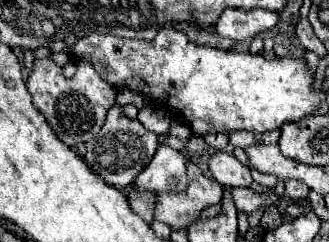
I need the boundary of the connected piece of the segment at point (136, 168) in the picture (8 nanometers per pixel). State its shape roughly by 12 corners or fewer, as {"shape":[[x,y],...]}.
{"shape":[[122,108],[106,114],[84,160],[110,186],[128,188],[158,136]]}

